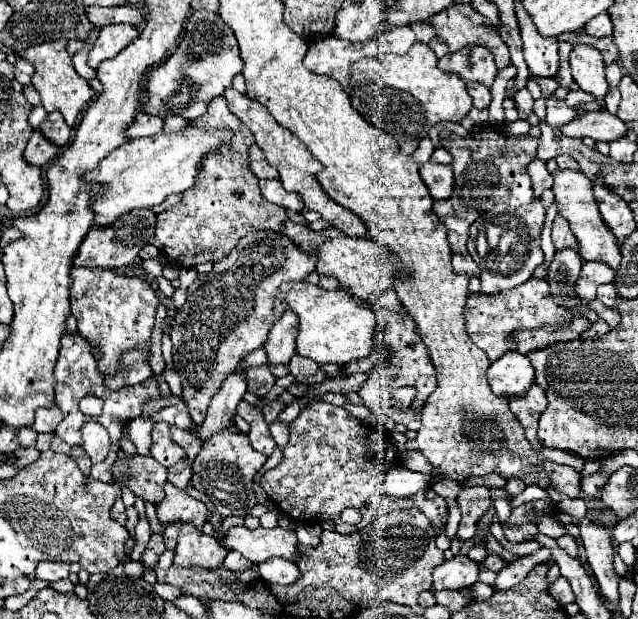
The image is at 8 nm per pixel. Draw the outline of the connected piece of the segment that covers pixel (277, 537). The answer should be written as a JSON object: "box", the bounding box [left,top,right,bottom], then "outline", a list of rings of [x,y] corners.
{"box":[220,526,300,564],"outline":[[[236,526],[224,534],[224,540],[220,540],[220,544],[226,550],[240,552],[244,558],[252,560],[254,564],[260,564],[262,560],[268,560],[272,556],[282,556],[292,562],[300,558],[296,552],[298,546],[296,532],[284,530],[280,526],[272,530],[266,528],[248,530],[246,526]]]}

